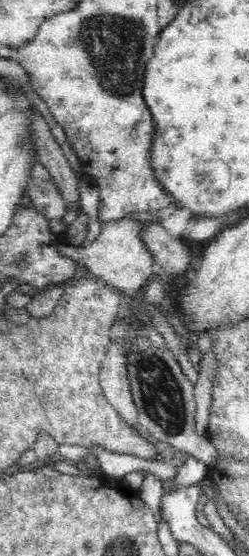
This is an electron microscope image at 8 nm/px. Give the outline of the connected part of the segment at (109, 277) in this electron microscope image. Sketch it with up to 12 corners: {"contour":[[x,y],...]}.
{"contour":[[145,222],[102,223],[86,245],[60,254],[87,267],[128,300],[156,271]]}

